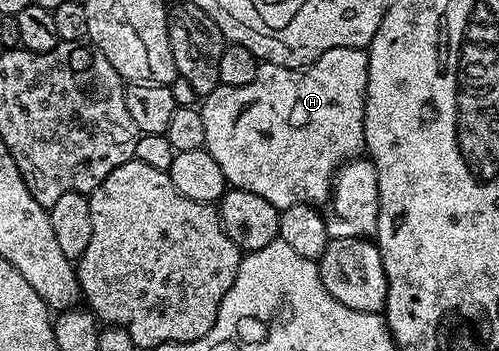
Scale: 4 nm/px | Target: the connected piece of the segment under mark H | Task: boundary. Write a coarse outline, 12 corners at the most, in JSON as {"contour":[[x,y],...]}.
{"contour":[[368,53],[261,63],[199,105],[233,188],[324,206],[365,151]]}

